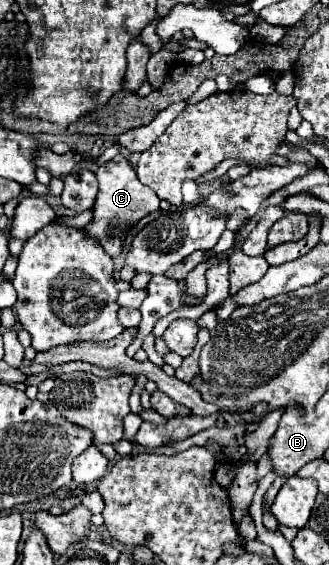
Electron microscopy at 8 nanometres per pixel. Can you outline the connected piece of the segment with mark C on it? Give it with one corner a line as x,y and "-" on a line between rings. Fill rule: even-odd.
116,154
110,162
102,164
96,170
96,178
98,178
100,190
98,190
98,196
94,202
94,216
84,226
84,234
94,238
100,246
104,246
106,254
110,254
114,258
120,254
122,240
128,234
128,230
132,226
136,226
150,212
156,212
160,200
154,194
154,190
150,190
136,178
136,170
130,166
130,162
124,154

